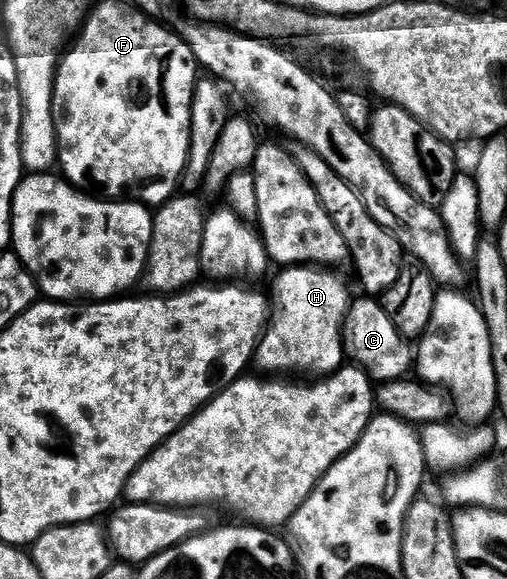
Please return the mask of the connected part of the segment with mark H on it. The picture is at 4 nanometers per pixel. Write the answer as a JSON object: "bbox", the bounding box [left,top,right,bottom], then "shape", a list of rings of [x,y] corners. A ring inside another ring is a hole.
{"bbox":[254,267,350,375],"shape":[[[284,267],[281,268],[279,272],[280,274],[277,275],[276,282],[272,285],[272,293],[270,292],[270,316],[268,318],[268,324],[254,354],[255,368],[265,369],[265,371],[268,372],[265,374],[268,375],[284,375],[280,373],[322,373],[318,375],[331,375],[335,373],[346,361],[344,338],[342,334],[344,332],[344,316],[348,314],[348,306],[350,304],[350,296],[348,297],[347,287],[334,276],[328,274],[331,272],[323,271],[318,267]]]}

